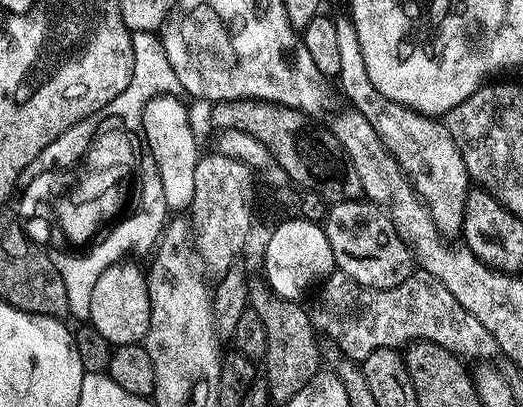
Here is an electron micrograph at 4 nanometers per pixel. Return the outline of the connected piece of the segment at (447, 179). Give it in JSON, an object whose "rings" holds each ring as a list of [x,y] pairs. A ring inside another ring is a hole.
{"rings":[[[348,16],[336,18],[335,32],[339,43],[339,75],[335,81],[341,84],[342,95],[353,104],[350,106],[356,112],[363,115],[363,119],[367,119],[367,123],[371,123],[371,127],[375,127],[379,139],[383,139],[387,151],[395,155],[442,232],[447,235],[460,234],[464,200],[471,188],[471,178],[449,129],[436,116],[417,113],[414,109],[395,103],[373,86],[371,79],[367,79],[367,67],[363,67],[359,35]]]}

